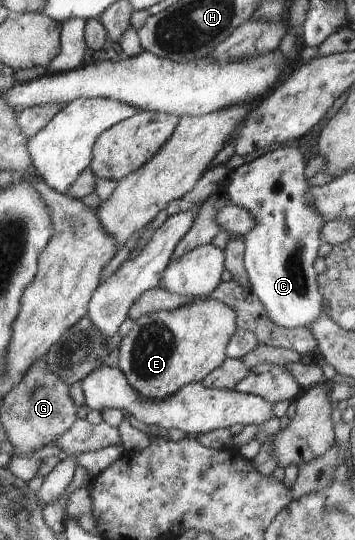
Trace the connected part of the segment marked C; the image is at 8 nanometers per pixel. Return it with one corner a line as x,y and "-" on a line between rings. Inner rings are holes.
279,147
232,170
229,184
225,188
231,204
245,207
256,220
256,225
246,234
244,241
244,265
250,279
251,292
261,301
271,322
277,326
311,331
313,321
324,311
324,300
318,289
318,274
313,269
313,262
323,243
320,230
325,222
307,204
305,198
306,190
310,187
304,182
306,164
297,147

